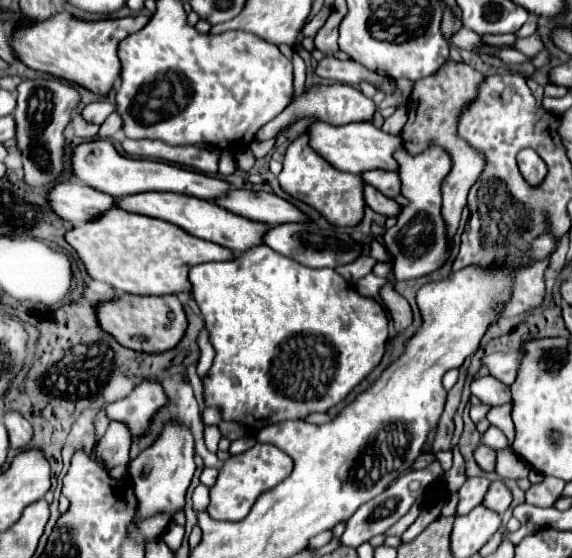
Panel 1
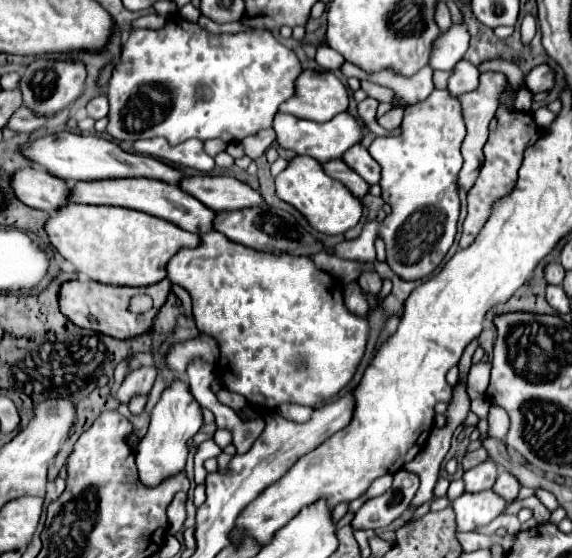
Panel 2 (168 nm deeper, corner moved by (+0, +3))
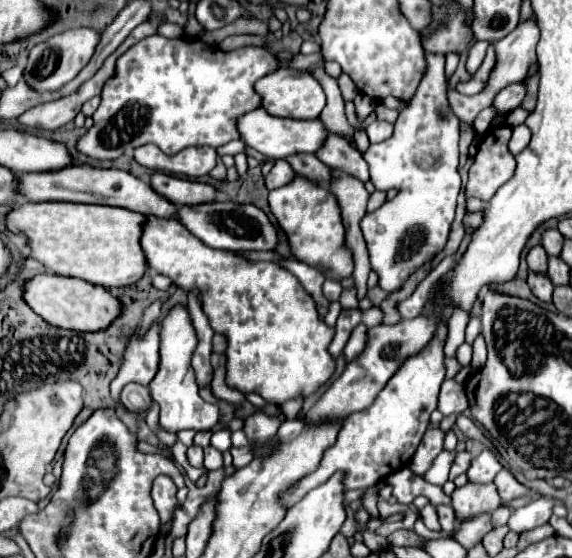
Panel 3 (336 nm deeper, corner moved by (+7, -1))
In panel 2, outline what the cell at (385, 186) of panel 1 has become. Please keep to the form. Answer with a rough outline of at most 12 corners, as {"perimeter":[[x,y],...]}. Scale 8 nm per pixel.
{"perimeter":[[363,145],[345,153],[343,159],[369,185],[381,181],[381,165]]}

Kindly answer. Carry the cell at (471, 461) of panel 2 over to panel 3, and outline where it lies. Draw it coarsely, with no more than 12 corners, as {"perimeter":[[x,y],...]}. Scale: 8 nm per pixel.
{"perimeter":[[468,451],[456,453],[450,467],[450,481],[460,473],[468,471],[470,455]]}

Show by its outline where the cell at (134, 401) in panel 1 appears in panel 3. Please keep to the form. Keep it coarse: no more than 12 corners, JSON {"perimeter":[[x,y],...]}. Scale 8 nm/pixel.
{"perimeter":[[158,321],[126,343],[112,399],[128,383],[148,385],[158,371]]}

